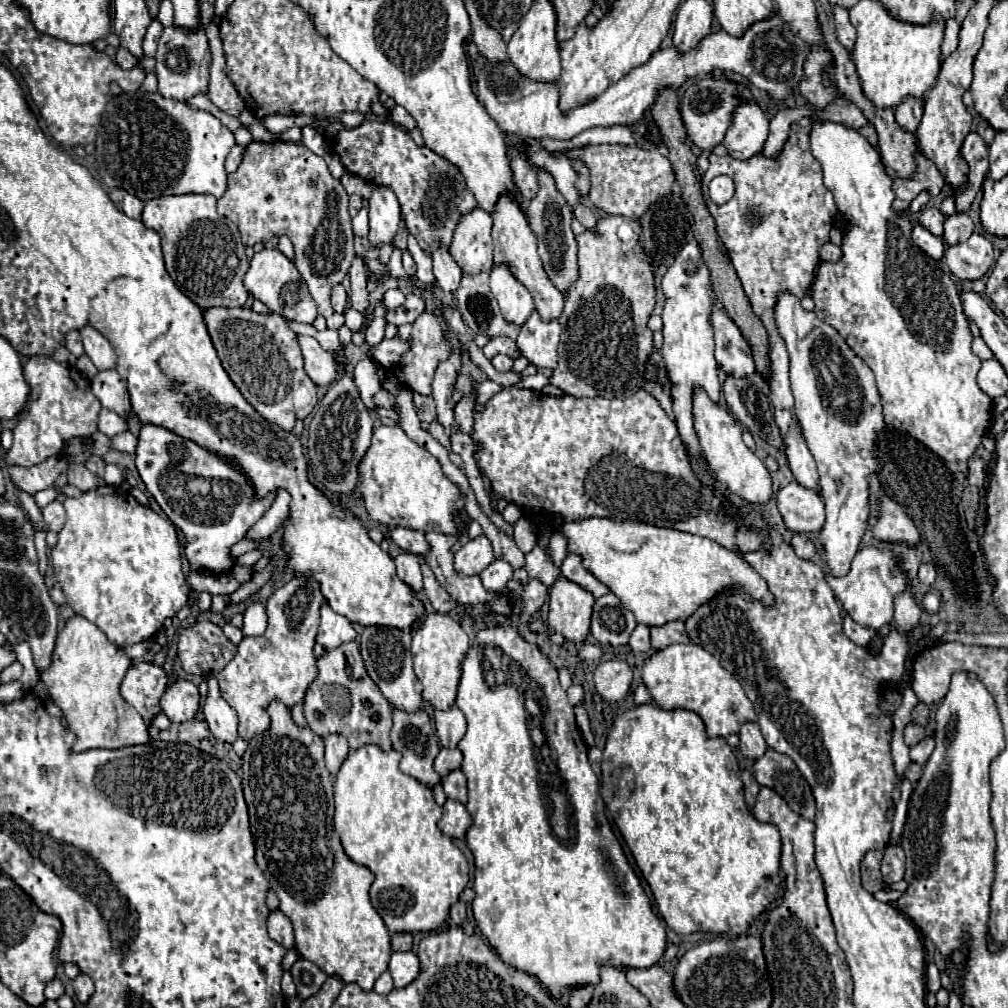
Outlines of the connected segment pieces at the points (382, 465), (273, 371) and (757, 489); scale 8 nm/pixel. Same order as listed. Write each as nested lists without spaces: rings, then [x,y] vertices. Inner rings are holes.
[[[380,426],[374,430],[372,444],[358,466],[358,492],[372,520],[394,528],[408,526],[414,530],[438,530],[452,534],[458,530],[452,514],[464,510],[460,490],[442,474],[436,458],[412,442],[400,426]]]
[[[210,308],[204,310],[204,320],[224,370],[260,416],[292,432],[296,420],[304,420],[312,414],[318,402],[318,390],[304,372],[302,354],[286,318],[280,314],[262,316],[248,308]]]
[[[694,386],[692,390],[692,414],[694,414],[694,430],[698,434],[704,458],[708,466],[714,470],[716,478],[724,482],[728,490],[740,496],[742,500],[750,504],[766,504],[772,494],[770,472],[760,462],[760,458],[744,444],[742,424],[736,420],[736,416],[720,402],[712,402],[700,386]]]

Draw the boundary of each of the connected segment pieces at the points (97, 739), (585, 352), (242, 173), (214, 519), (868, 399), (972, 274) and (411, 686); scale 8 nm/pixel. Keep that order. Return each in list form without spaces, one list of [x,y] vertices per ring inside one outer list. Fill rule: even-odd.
[[[74,616],[66,622],[64,630],[56,638],[56,648],[52,654],[52,664],[48,670],[40,674],[40,682],[48,690],[50,698],[54,704],[62,710],[64,720],[70,728],[72,734],[76,734],[76,742],[72,746],[72,752],[84,752],[84,750],[94,750],[94,748],[106,748],[106,750],[118,750],[126,746],[136,746],[136,744],[146,744],[148,738],[148,726],[144,724],[142,716],[120,696],[120,682],[126,676],[132,660],[120,652],[108,638],[82,616]]]
[[[602,216],[598,218],[596,226],[582,232],[576,242],[578,242],[578,280],[572,282],[572,286],[568,288],[566,292],[566,306],[564,306],[564,312],[560,316],[560,326],[562,326],[562,336],[560,336],[560,346],[558,346],[558,354],[560,354],[560,360],[558,360],[558,368],[554,370],[550,382],[554,386],[558,386],[560,390],[564,390],[566,394],[570,396],[576,396],[576,398],[594,398],[596,394],[598,396],[604,396],[604,398],[610,398],[610,394],[614,394],[616,398],[626,398],[630,394],[634,394],[636,390],[640,390],[640,384],[642,384],[642,378],[644,378],[644,364],[646,364],[646,358],[652,354],[654,346],[652,346],[652,330],[648,330],[648,318],[654,310],[654,304],[656,304],[656,282],[654,282],[654,268],[650,264],[650,258],[648,254],[644,252],[644,246],[640,244],[640,234],[642,234],[642,226],[638,220],[632,220],[632,218],[624,218],[624,216]]]
[[[252,142],[246,152],[244,160],[234,174],[228,176],[228,190],[222,198],[218,198],[218,214],[232,220],[242,236],[244,246],[254,246],[260,240],[270,240],[274,236],[288,236],[296,250],[296,268],[300,270],[304,282],[308,284],[310,296],[318,304],[318,314],[328,318],[332,316],[330,306],[330,290],[332,286],[340,284],[348,274],[352,264],[354,252],[354,232],[352,232],[352,218],[348,214],[348,194],[342,188],[340,180],[336,180],[324,158],[312,154],[302,144],[290,142]]]
[[[144,424],[140,428],[138,446],[136,446],[136,468],[138,468],[138,474],[140,474],[146,490],[154,496],[154,500],[160,504],[160,508],[166,512],[166,516],[184,532],[184,536],[188,540],[184,552],[186,552],[188,562],[196,570],[212,570],[214,574],[222,574],[222,572],[230,570],[234,558],[228,554],[228,548],[244,538],[246,530],[270,508],[270,502],[274,500],[274,494],[268,494],[262,502],[254,502],[254,488],[250,486],[250,482],[246,482],[246,476],[242,472],[238,472],[238,470],[234,470],[234,466],[230,466],[230,462],[220,460],[218,456],[210,454],[208,450],[202,450],[194,442],[180,438],[174,432],[154,426],[154,424]],[[214,482],[220,482],[220,486],[222,486],[222,494],[220,494],[224,498],[222,514],[218,512],[222,500],[214,498],[214,492],[216,492]]]
[[[784,290],[780,296],[778,296],[778,302],[776,302],[776,308],[774,308],[774,318],[776,318],[776,326],[778,326],[778,332],[782,336],[782,340],[786,342],[786,348],[788,348],[788,354],[790,354],[790,384],[792,384],[792,394],[794,394],[794,400],[796,400],[796,416],[798,416],[798,422],[800,422],[800,428],[802,428],[802,434],[806,438],[806,444],[816,460],[816,466],[818,466],[818,474],[820,474],[820,496],[824,500],[824,506],[826,506],[826,524],[820,532],[820,540],[826,548],[826,556],[828,556],[828,566],[832,570],[834,576],[844,576],[848,570],[850,570],[850,562],[852,558],[856,556],[856,550],[858,550],[858,544],[860,544],[860,538],[868,526],[868,482],[866,482],[866,476],[876,472],[878,470],[878,458],[876,458],[876,446],[874,446],[874,438],[876,438],[876,432],[884,426],[884,420],[882,420],[882,406],[880,406],[880,394],[876,390],[876,382],[874,382],[874,374],[872,370],[850,350],[850,346],[846,346],[844,338],[826,322],[822,322],[814,312],[808,312],[800,306],[800,298],[794,296],[792,292]]]
[[[972,234],[966,242],[950,246],[946,250],[946,262],[950,272],[960,280],[980,280],[992,266],[992,244],[982,234]]]
[[[368,626],[362,632],[360,650],[368,676],[374,680],[374,684],[380,688],[382,696],[392,704],[392,708],[404,712],[420,712],[424,710],[424,698],[422,698],[422,684],[412,670],[410,642],[412,636],[404,630],[386,626]]]

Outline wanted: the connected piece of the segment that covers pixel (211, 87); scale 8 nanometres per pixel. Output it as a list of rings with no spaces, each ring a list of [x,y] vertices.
[[[213,18],[206,28],[206,35],[209,41],[212,54],[210,64],[210,80],[208,80],[208,100],[222,112],[238,118],[244,112],[244,102],[240,94],[234,90],[234,84],[224,74],[224,51],[222,40],[219,36],[218,25]]]

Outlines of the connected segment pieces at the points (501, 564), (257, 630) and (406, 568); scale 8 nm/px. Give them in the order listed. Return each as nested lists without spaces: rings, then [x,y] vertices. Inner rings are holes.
[[[494,560],[482,574],[480,574],[480,580],[482,580],[482,586],[488,590],[488,592],[494,592],[494,594],[502,594],[504,588],[506,588],[506,582],[512,578],[512,566],[504,560]]]
[[[254,600],[244,610],[242,632],[244,636],[262,636],[266,632],[266,626],[268,626],[268,616],[266,616],[264,604],[260,600]]]
[[[400,554],[400,556],[394,558],[394,562],[396,562],[396,570],[398,570],[400,580],[404,584],[408,584],[414,594],[422,592],[422,572],[420,572],[418,556],[414,556],[414,554]]]

